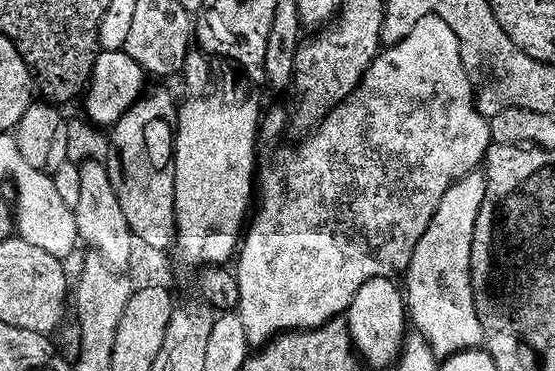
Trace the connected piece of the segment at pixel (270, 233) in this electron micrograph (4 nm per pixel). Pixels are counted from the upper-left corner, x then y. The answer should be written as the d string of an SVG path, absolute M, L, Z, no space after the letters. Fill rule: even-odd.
M426 17L401 39L401 43L384 48L379 58L369 67L362 83L355 88L354 95L345 103L341 103L327 116L327 120L306 138L300 149L292 153L283 153L267 170L261 173L261 189L263 185L263 202L259 205L259 214L254 214L249 230L242 240L237 253L237 276L240 285L240 303L237 310L239 318L245 323L245 335L249 335L249 343L253 347L268 345L270 341L283 333L297 333L300 329L316 329L325 323L342 318L351 308L353 299L357 299L357 291L378 277L392 279L406 274L414 261L414 255L423 236L433 223L441 201L450 189L463 177L476 172L486 162L487 153L491 150L491 123L475 103L475 88L471 85L471 76L461 55L461 47L453 27L440 17Z

